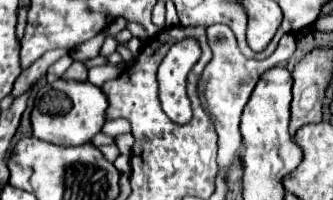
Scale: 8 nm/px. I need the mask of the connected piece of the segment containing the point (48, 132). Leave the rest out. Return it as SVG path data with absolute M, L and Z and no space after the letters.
M58 79L56 83L38 89L34 109L30 115L34 137L56 145L90 143L92 137L100 133L102 125L106 123L106 109L108 109L108 97L100 87L88 81L80 83L80 81Z

